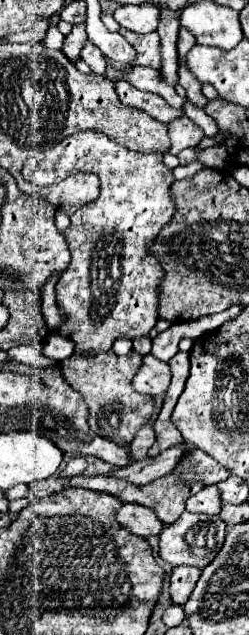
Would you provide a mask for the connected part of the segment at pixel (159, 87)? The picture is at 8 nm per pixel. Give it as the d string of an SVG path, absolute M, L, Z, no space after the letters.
M141 67L141 69L129 69L129 83L135 85L141 91L149 91L155 93L159 97L163 97L169 105L181 109L183 105L183 97L179 97L173 89L173 85L165 83L161 77L161 71L157 69L149 69L149 67Z

